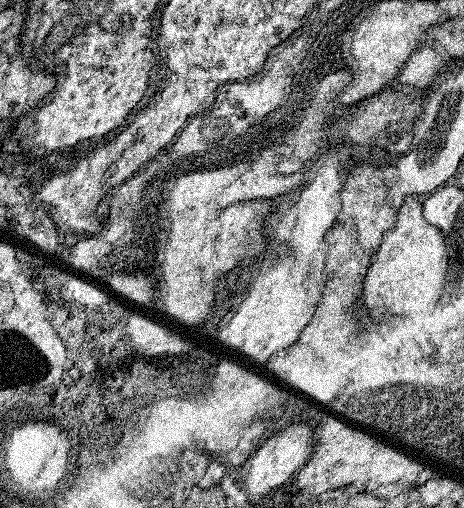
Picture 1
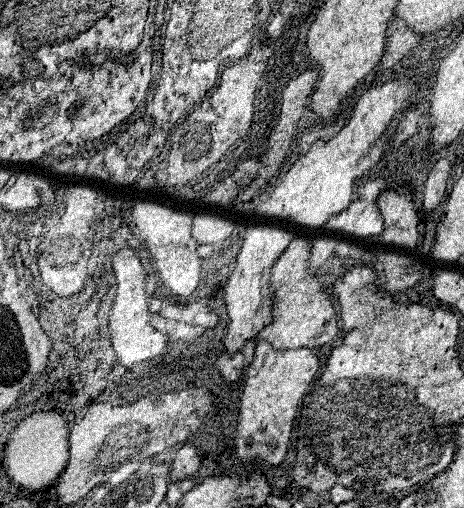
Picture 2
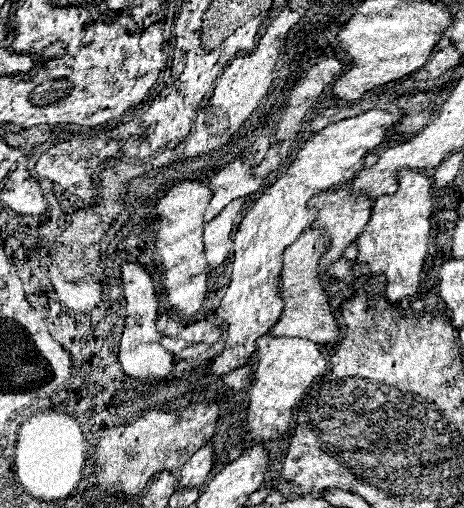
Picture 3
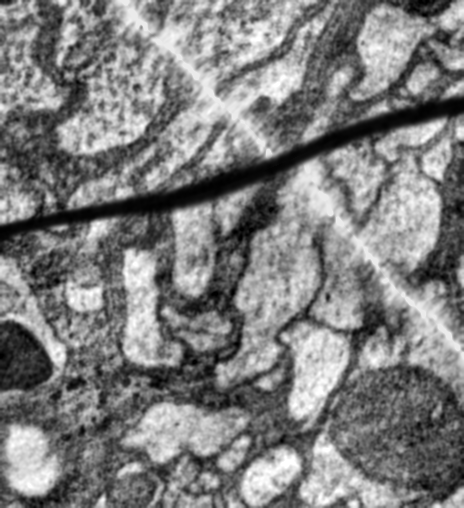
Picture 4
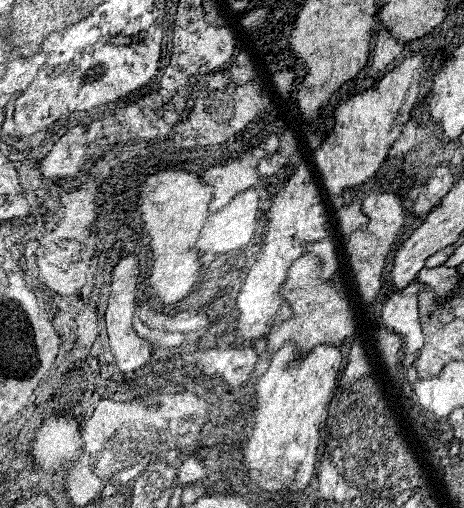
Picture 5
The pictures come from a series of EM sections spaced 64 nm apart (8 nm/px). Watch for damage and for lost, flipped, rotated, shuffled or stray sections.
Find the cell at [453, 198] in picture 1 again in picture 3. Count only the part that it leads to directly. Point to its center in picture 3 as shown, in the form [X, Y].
[450, 166]

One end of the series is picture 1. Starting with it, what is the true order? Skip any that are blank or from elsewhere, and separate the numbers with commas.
1, 4, 3, 2, 5

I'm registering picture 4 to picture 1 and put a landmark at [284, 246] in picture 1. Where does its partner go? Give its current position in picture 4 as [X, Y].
[294, 214]

